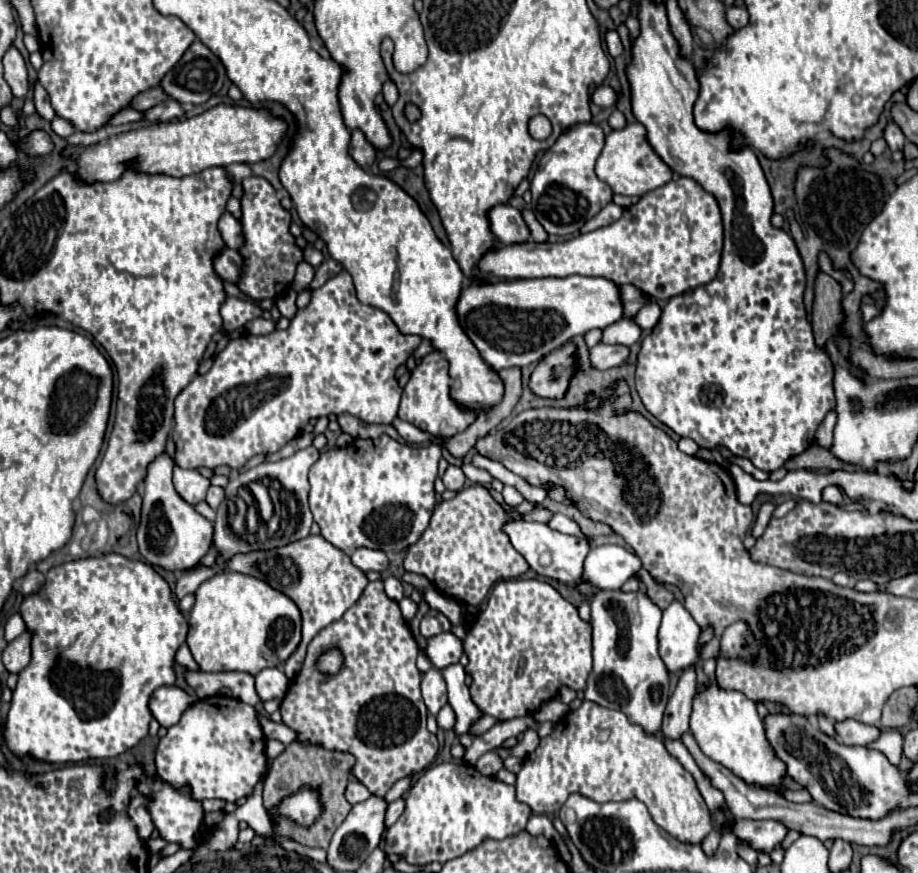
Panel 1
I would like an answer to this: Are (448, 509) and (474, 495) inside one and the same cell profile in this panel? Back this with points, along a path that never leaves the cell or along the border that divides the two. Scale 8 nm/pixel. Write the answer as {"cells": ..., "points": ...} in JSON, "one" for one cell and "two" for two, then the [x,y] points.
{"cells":"one","points":[[456,501]]}

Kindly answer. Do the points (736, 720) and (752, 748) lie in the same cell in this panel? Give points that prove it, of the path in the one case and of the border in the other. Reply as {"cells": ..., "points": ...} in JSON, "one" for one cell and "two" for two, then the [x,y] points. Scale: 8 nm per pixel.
{"cells":"one","points":[[744,733]]}

